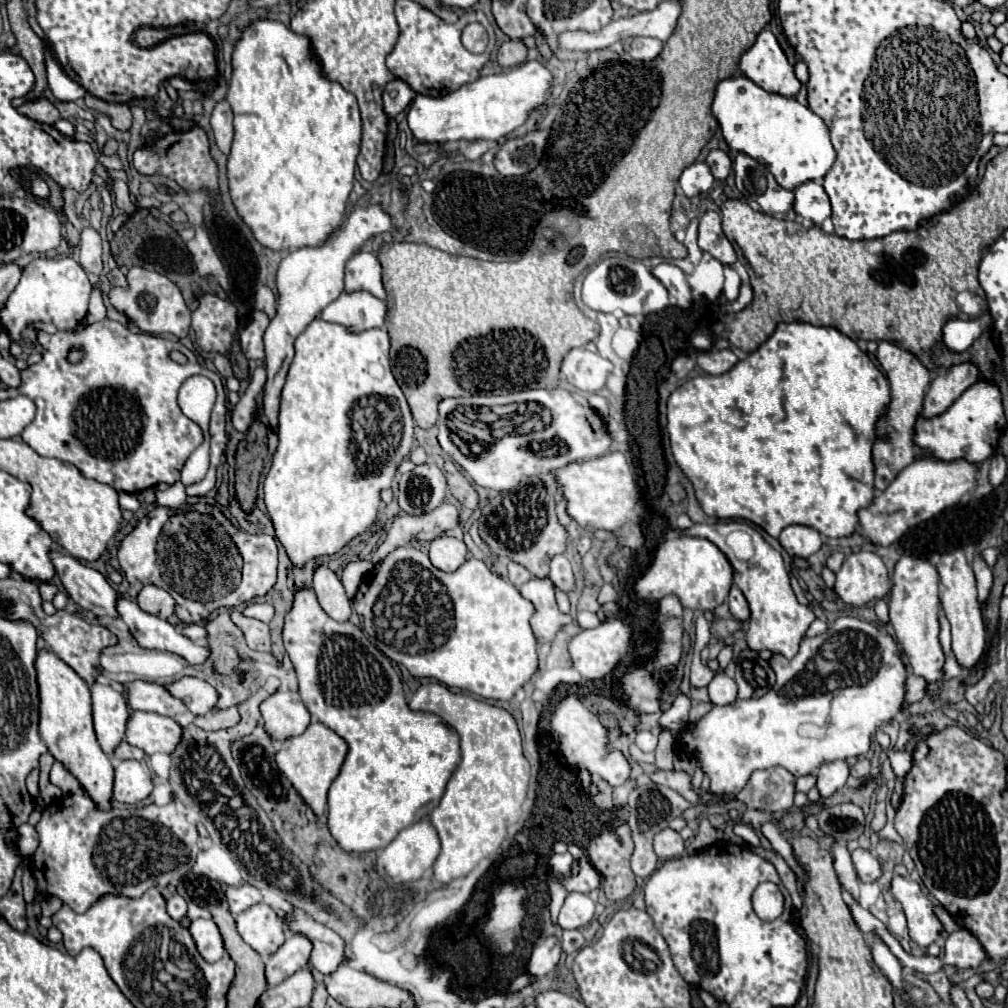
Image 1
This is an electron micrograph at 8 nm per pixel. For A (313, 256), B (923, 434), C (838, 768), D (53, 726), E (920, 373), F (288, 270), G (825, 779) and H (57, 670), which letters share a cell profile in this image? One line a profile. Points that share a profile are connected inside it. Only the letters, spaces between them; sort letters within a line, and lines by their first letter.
A F
B
C G
D H
E

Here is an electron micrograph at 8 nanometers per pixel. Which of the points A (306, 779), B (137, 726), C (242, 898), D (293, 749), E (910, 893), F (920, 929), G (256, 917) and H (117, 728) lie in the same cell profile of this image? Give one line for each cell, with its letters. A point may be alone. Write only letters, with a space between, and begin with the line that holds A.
A D
B
C
E F
G
H

